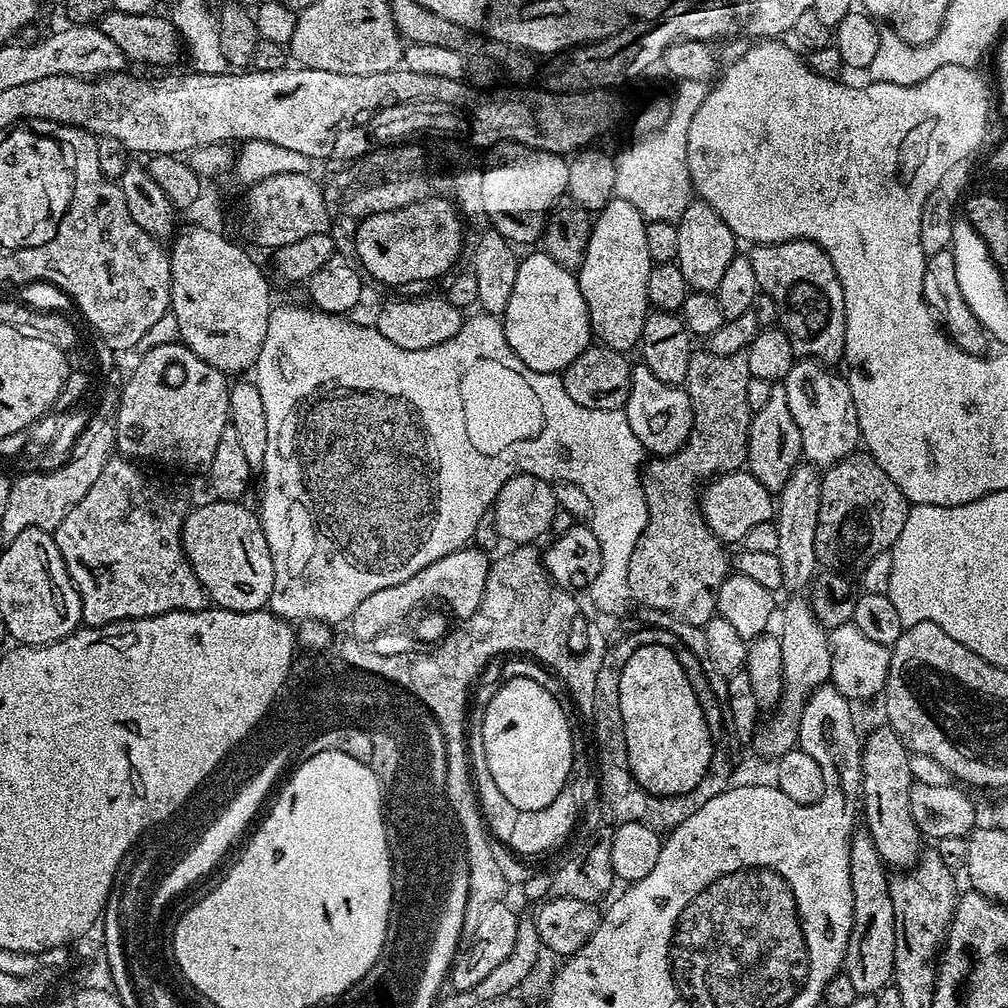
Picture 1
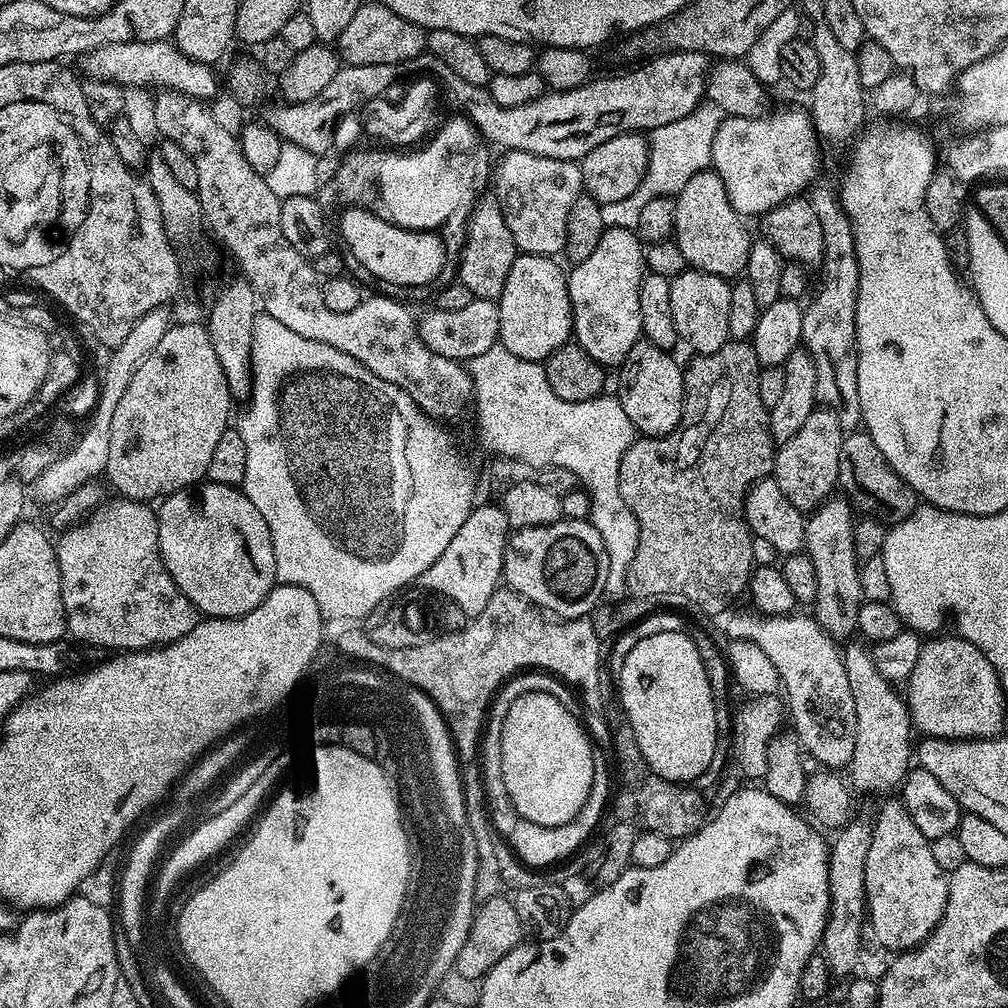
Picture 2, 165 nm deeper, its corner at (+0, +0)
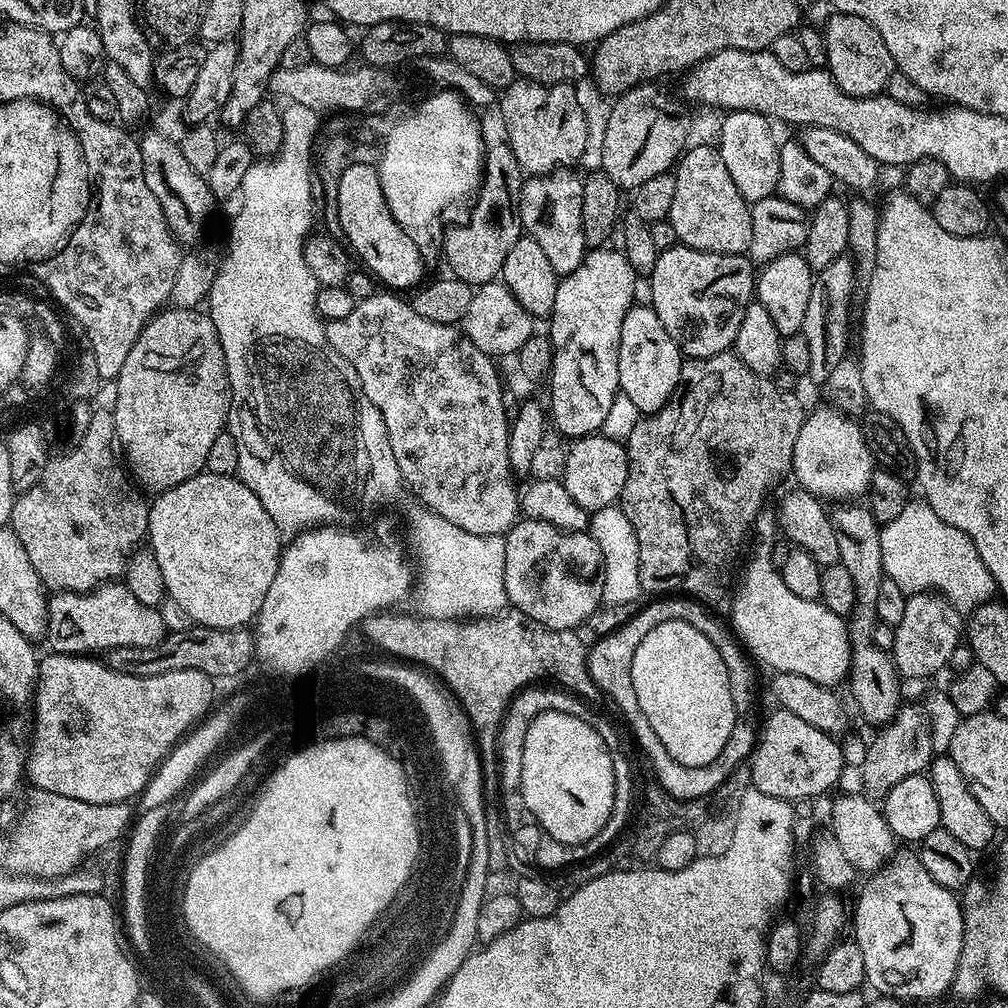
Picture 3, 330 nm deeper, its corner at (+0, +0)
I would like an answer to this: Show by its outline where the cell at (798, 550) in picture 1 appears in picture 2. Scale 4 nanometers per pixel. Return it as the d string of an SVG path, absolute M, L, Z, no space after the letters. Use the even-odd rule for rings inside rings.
M816 408L793 438L779 443L773 455L772 479L778 482L778 488L795 508L803 512L813 511L833 493L831 490L838 472L842 470L840 450L843 437L844 429L837 416L828 409Z

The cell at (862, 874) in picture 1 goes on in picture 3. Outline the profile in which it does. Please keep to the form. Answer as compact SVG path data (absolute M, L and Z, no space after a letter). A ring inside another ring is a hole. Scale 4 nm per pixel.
M848 502L834 512L834 523L838 532L838 550L840 551L840 563L846 566L850 573L850 578L854 580L854 590L856 591L856 606L851 616L847 617L848 639L852 642L852 667L850 669L850 684L852 680L852 700L856 703L858 711L864 715L864 720L868 724L878 724L885 726L891 723L902 705L900 699L901 677L898 675L896 665L892 662L892 657L872 644L874 626L878 623L876 618L876 603L878 602L878 586L886 579L884 567L882 566L882 542L880 541L881 525L875 520L875 514L871 507L860 505L860 502Z

